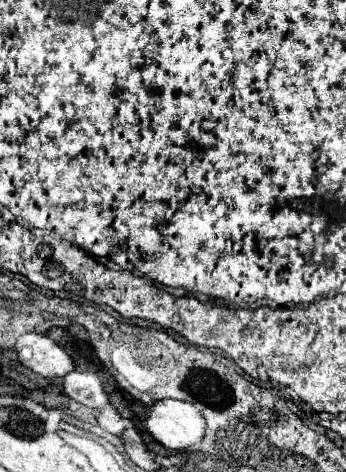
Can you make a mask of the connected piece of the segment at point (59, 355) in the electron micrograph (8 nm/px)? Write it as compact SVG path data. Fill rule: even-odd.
M25 333L17 339L19 361L41 377L63 377L75 369L73 359L47 335Z

